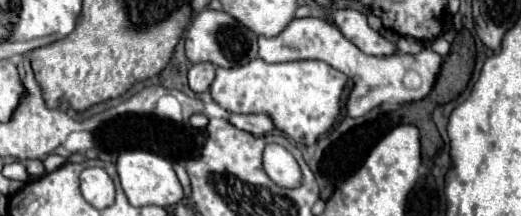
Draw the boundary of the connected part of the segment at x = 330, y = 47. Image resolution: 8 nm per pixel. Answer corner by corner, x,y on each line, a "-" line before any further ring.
317,17
293,19
277,37
259,37
259,57
267,63
321,59
321,61
333,65
335,69
343,71
349,79
353,79
353,89
351,89
347,105
345,105
347,117
363,117
373,107
385,103
385,101
387,103
407,103
407,101
419,101
419,99
427,97
443,67
443,57
439,57
429,47
425,47
417,55
403,55
403,53
395,53
391,57
365,55
349,39
345,39
337,27
333,27
325,19
317,19

